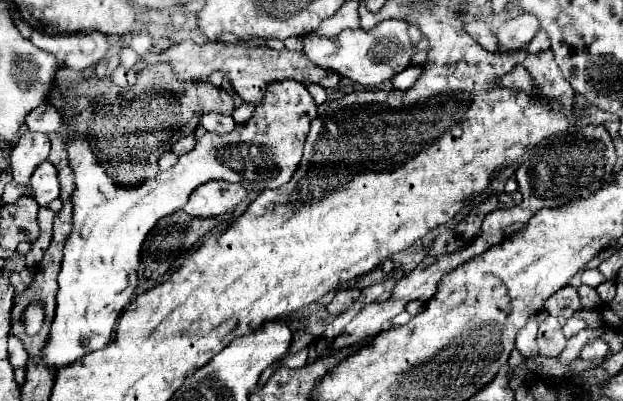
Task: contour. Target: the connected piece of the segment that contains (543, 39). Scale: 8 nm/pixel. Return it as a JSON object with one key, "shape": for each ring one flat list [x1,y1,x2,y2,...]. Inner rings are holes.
{"shape":[[543,30,541,32,537,32,537,36,531,40,531,44,527,46,527,50,531,52,531,54,535,54,535,52,543,52,543,50,547,50,549,48,549,38,547,38,547,34,543,34]]}

